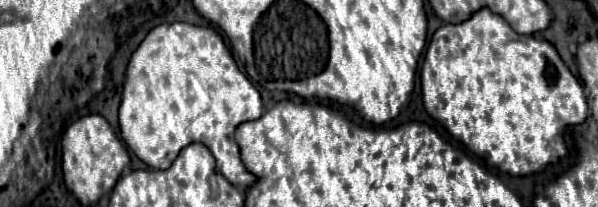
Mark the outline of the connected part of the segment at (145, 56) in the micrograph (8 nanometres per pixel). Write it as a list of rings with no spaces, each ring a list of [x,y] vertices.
[[[157,25],[129,59],[119,105],[119,129],[127,147],[153,169],[169,169],[183,147],[201,141],[213,153],[217,171],[235,187],[249,189],[257,179],[241,163],[233,133],[239,123],[261,115],[259,91],[239,71],[223,37],[213,27]]]

